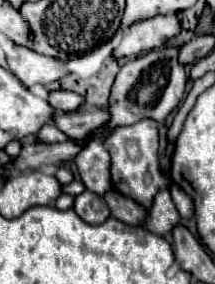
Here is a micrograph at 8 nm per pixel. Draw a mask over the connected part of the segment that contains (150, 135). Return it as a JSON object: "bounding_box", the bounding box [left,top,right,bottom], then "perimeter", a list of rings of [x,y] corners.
{"bounding_box":[104,121,170,209],"perimeter":[[[138,121],[134,125],[118,127],[110,137],[106,137],[104,147],[112,157],[112,187],[150,209],[156,191],[170,185],[158,169],[158,121]]]}

